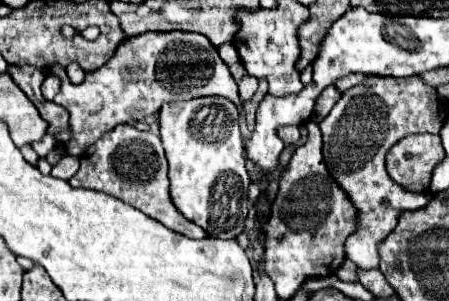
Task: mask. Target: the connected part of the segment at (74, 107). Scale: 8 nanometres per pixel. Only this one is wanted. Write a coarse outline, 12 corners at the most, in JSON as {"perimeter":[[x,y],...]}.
{"perimeter":[[197,33],[123,41],[53,101],[67,153],[163,103],[211,95],[245,117],[237,83]]}

